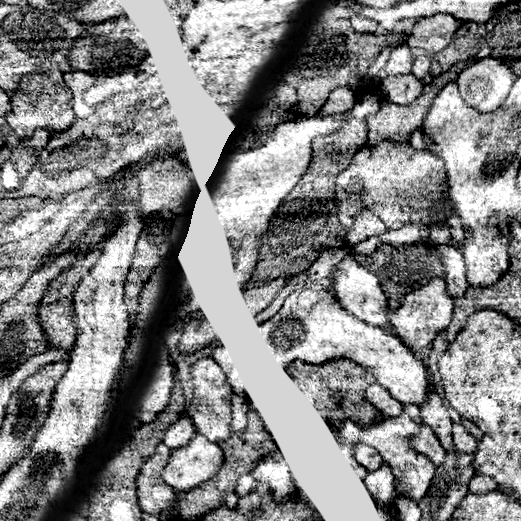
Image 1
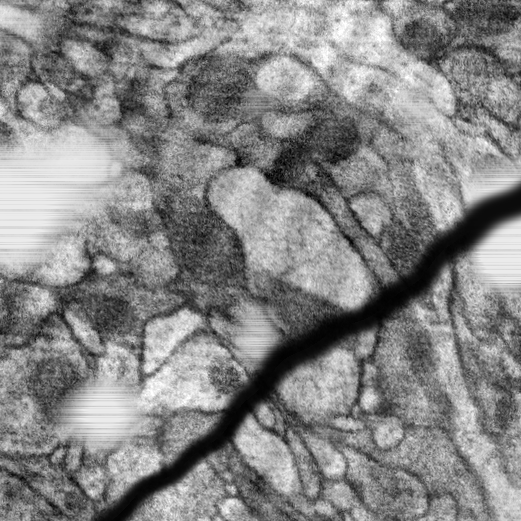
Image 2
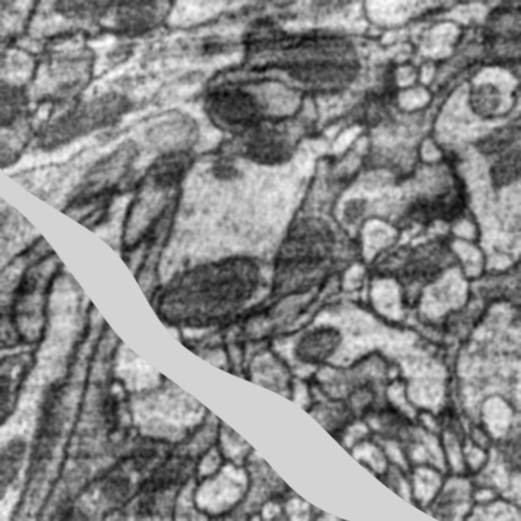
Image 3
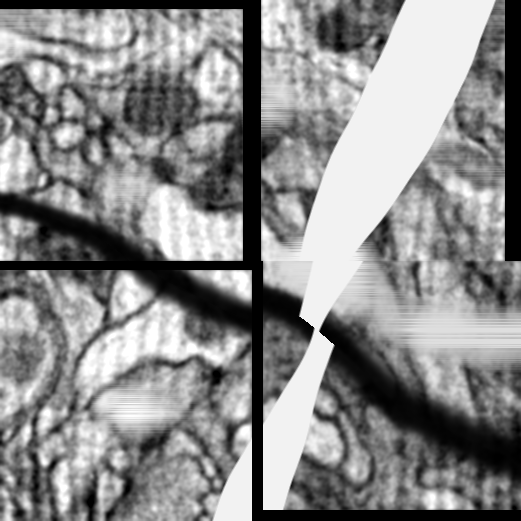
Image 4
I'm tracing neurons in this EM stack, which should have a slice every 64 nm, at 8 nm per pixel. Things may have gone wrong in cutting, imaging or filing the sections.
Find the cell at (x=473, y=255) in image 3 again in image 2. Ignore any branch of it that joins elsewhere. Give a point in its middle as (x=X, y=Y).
(x=84, y=334)

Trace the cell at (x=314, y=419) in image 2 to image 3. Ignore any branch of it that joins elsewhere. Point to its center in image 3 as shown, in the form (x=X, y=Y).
(x=174, y=412)

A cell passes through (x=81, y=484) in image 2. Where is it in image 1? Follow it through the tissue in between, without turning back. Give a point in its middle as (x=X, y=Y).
(x=427, y=443)

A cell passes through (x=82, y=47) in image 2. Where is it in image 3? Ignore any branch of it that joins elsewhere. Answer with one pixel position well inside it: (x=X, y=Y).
(x=440, y=42)

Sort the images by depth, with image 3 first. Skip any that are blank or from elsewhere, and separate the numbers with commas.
3, 1, 4, 2

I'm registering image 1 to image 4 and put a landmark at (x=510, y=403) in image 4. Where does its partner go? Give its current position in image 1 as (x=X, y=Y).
(x=26, y=385)

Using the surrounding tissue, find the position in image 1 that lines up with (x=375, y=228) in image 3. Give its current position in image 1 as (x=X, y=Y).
(x=363, y=215)

